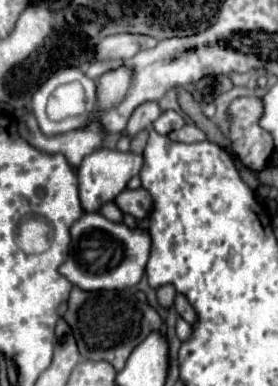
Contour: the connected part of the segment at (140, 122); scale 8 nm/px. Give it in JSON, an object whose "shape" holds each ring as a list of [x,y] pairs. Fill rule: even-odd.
{"shape":[[[148,101],[148,103],[142,103],[134,113],[132,113],[132,117],[130,117],[130,121],[128,121],[128,127],[126,127],[126,133],[130,135],[130,137],[134,137],[138,131],[142,131],[142,129],[146,129],[148,125],[152,125],[158,117],[160,117],[160,107],[158,107],[158,103],[156,101]]]}

